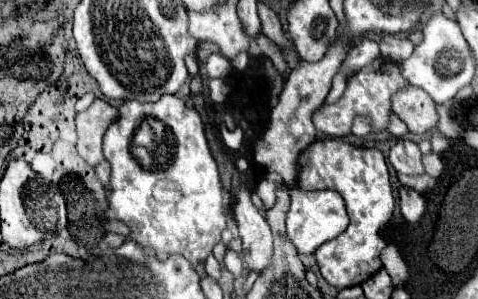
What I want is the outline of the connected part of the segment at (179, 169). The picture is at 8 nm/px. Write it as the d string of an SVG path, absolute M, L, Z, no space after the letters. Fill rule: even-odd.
M176 95L160 97L156 103L138 103L138 101L126 101L120 107L120 119L112 123L104 135L104 157L112 165L112 177L110 177L110 197L108 197L108 209L102 213L104 219L112 221L118 219L130 227L130 235L126 239L134 239L142 249L152 249L154 257L158 261L164 261L166 257L178 253L184 255L192 267L198 267L206 261L206 257L212 253L212 249L220 243L220 235L226 229L226 213L222 207L222 187L218 177L218 167L214 157L210 155L208 141L204 135L204 125L196 109L188 109L182 99ZM146 117L162 121L174 135L174 155L158 155L158 169L150 171L140 167L140 163L132 157L132 137L134 131ZM186 169L196 169L196 175L180 175L186 173Z

